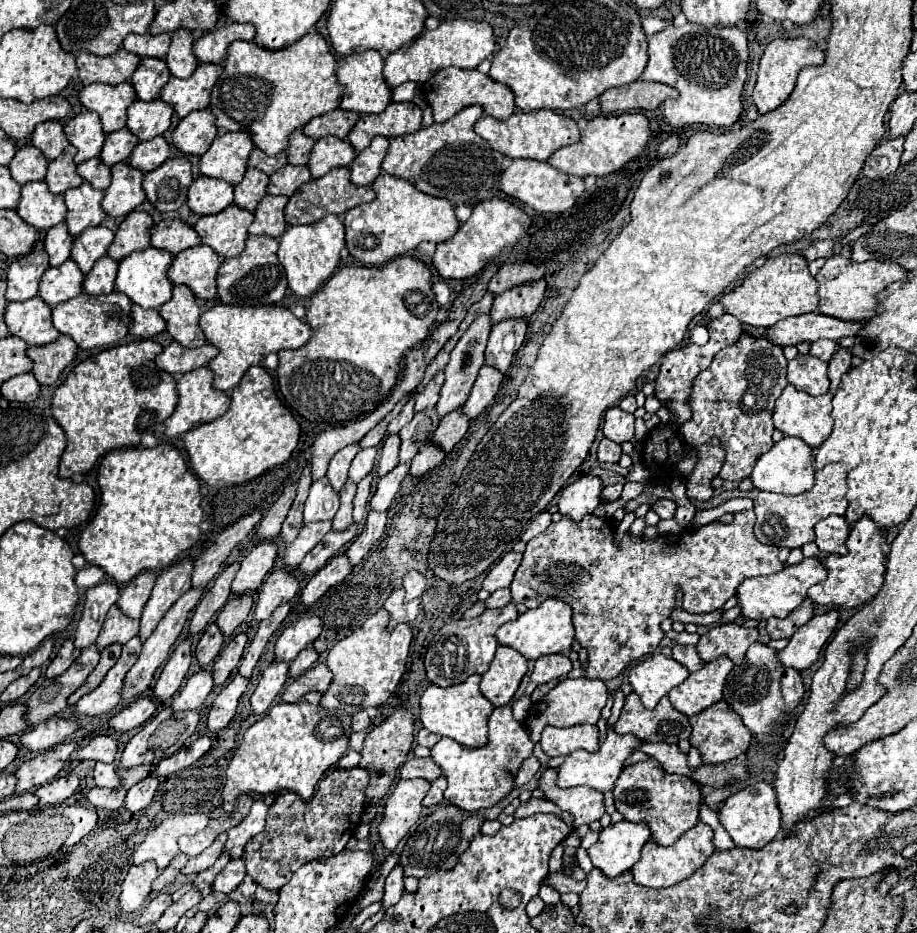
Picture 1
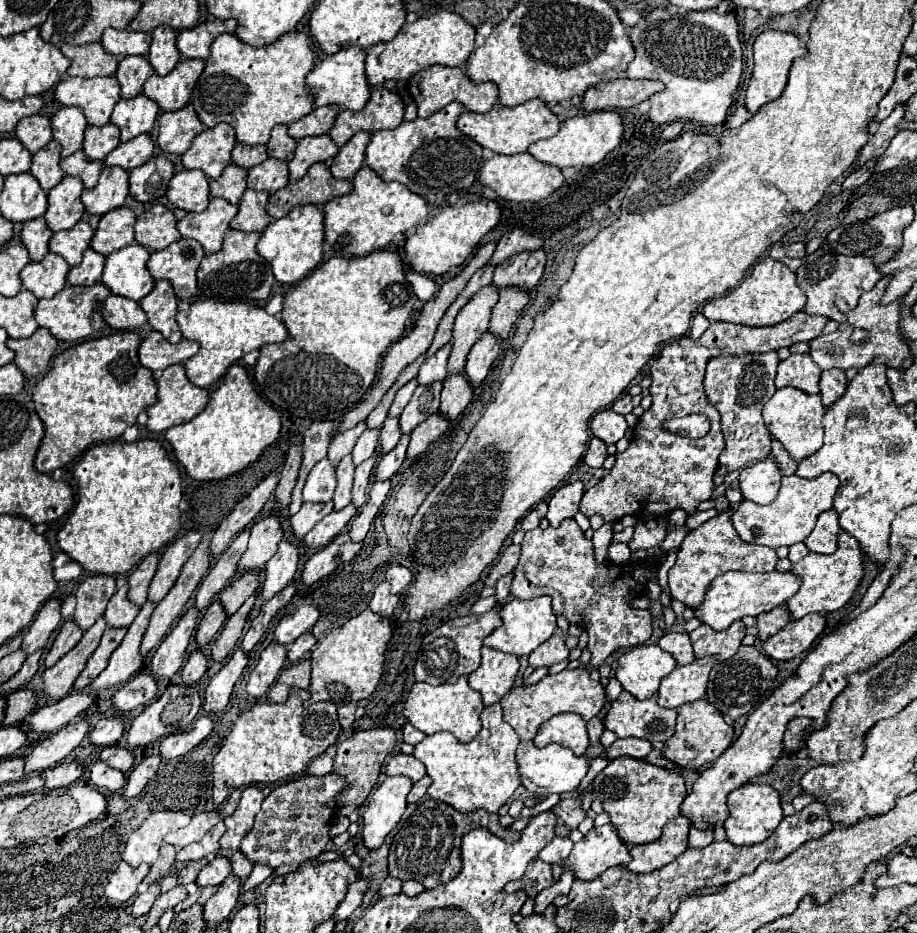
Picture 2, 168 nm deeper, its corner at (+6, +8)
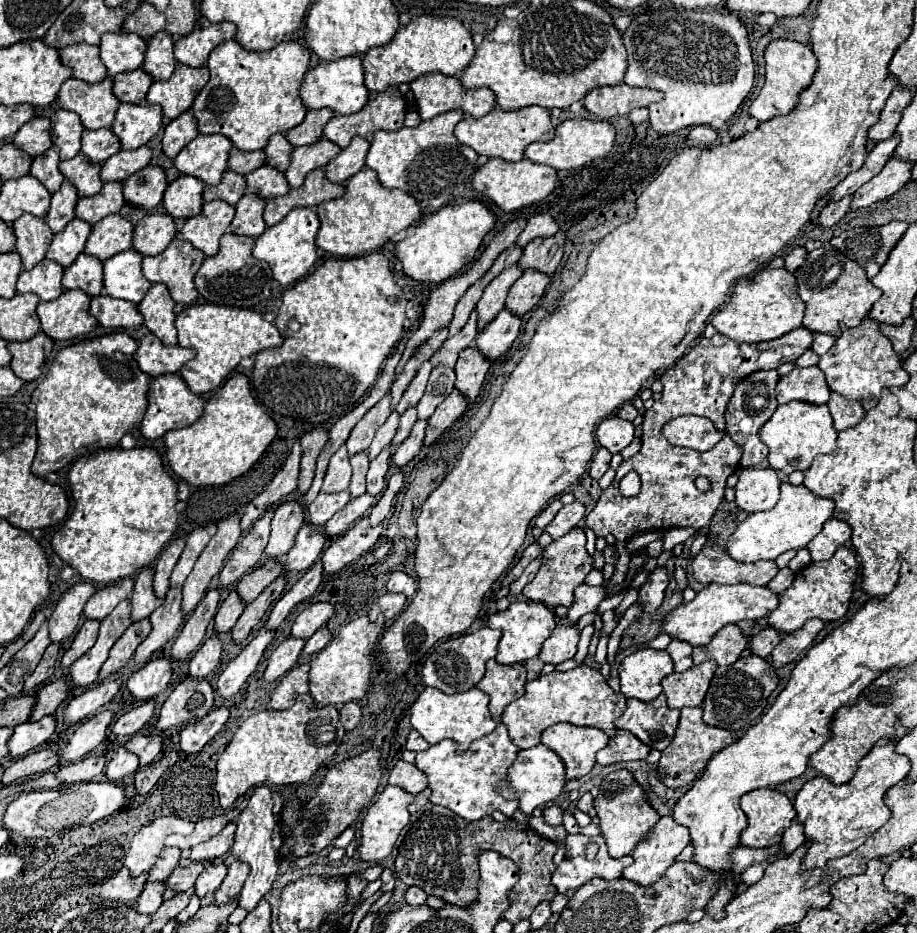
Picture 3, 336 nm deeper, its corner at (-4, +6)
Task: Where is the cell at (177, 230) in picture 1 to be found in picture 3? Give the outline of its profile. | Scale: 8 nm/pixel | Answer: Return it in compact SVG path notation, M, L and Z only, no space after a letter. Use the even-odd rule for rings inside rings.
M147 214L137 226L135 226L135 240L133 248L141 252L143 256L161 254L167 244L175 238L175 218L169 214Z

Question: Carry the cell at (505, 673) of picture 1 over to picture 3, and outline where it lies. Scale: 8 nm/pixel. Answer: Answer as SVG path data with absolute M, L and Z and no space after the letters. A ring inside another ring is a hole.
M495 658L487 660L485 676L477 684L477 688L489 694L489 712L495 722L501 718L507 704L523 696L525 682L527 670L523 664L499 664Z

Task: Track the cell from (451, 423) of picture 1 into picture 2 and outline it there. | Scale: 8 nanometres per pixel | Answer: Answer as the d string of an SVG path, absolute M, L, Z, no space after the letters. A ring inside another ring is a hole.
M465 372L449 374L441 390L439 412L449 420L455 420L463 412L463 408L471 402L471 396L473 396L473 386L469 384L469 378L465 376Z

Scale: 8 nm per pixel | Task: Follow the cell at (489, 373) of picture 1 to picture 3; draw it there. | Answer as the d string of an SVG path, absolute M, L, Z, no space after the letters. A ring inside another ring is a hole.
M501 310L499 316L475 338L475 346L481 348L487 360L495 360L511 348L513 340L519 336L519 328L521 320L509 310Z

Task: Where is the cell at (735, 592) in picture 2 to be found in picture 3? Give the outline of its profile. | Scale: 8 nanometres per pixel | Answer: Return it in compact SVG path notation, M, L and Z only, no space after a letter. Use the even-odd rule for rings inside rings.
M709 584L701 592L697 592L695 600L679 606L673 610L663 624L663 630L673 638L687 640L693 646L709 644L711 638L725 628L727 624L735 624L741 620L759 620L765 618L779 606L779 594L769 590L767 586L753 586L753 584L735 584L735 586L721 586Z

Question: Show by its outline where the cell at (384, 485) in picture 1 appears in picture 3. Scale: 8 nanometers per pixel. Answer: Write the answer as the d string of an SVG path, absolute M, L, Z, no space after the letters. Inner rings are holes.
M417 420L415 426L413 426L413 430L411 430L411 434L409 434L409 438L407 438L399 448L397 448L397 452L393 454L393 464L395 464L397 468L407 466L407 464L409 464L409 462L419 454L421 446L423 446L425 426L427 426L425 420Z

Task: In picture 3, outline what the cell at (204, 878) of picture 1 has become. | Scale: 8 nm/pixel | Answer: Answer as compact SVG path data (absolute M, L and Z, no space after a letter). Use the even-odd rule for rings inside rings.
M199 862L177 866L173 870L173 874L167 878L167 886L173 888L175 892L189 892L189 890L193 890L195 880L201 874L201 870L203 870L203 864L199 864Z

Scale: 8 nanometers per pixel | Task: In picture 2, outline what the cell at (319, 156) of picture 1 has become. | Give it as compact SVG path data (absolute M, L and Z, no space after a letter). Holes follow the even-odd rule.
M327 134L301 138L297 142L295 156L289 162L289 180L295 182L295 180L303 178L305 172L309 170L309 166L315 164L315 162L329 162L329 160L333 160L337 150L339 148L335 146L335 142Z

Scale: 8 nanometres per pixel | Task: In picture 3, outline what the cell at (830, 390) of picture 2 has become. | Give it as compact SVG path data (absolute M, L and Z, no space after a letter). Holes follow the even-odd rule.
M839 392L831 394L831 400L827 406L829 406L831 416L835 420L835 430L845 430L851 424L857 424L857 420L861 420L861 416L865 414L863 404L859 400L851 402L845 396L841 396Z

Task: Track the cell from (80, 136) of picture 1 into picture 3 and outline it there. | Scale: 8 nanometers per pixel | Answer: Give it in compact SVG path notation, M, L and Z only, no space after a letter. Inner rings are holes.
M57 110L51 114L51 132L53 144L61 148L61 160L75 158L81 150L81 134L85 126L75 112Z

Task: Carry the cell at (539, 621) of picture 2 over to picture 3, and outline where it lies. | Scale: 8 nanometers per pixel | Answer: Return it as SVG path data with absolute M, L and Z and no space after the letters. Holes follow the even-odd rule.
M513 602L507 610L495 612L489 618L487 626L501 628L501 632L503 632L503 638L499 640L499 646L497 646L495 660L499 664L513 664L513 662L525 662L529 658L539 656L539 652L543 648L543 642L557 628L557 622L555 622L555 612L547 604L541 604L541 602Z

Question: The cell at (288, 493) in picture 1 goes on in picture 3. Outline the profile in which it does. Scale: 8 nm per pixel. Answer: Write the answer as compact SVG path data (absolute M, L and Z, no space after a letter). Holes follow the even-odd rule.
M323 428L313 430L313 432L309 432L301 438L303 456L301 456L301 472L299 472L299 486L297 486L297 492L301 496L311 486L311 480L313 480L313 474L315 474L315 462L317 462L317 456L319 456L323 444L327 442L327 438L329 438L327 430L323 430Z

